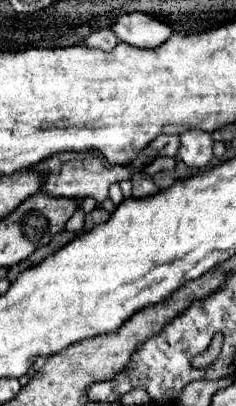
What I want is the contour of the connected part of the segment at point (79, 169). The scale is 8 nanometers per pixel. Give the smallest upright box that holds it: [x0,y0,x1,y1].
[33,134,179,202]

